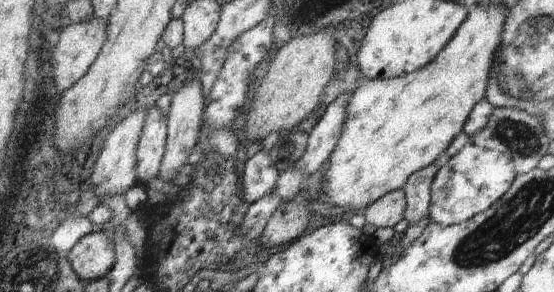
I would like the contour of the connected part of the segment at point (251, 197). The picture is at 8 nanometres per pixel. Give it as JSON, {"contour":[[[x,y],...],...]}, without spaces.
{"contour":[[[268,152],[255,153],[243,167],[244,172],[241,179],[242,190],[244,191],[243,208],[266,198],[275,188],[274,182],[278,178],[274,164],[270,162]]]}

